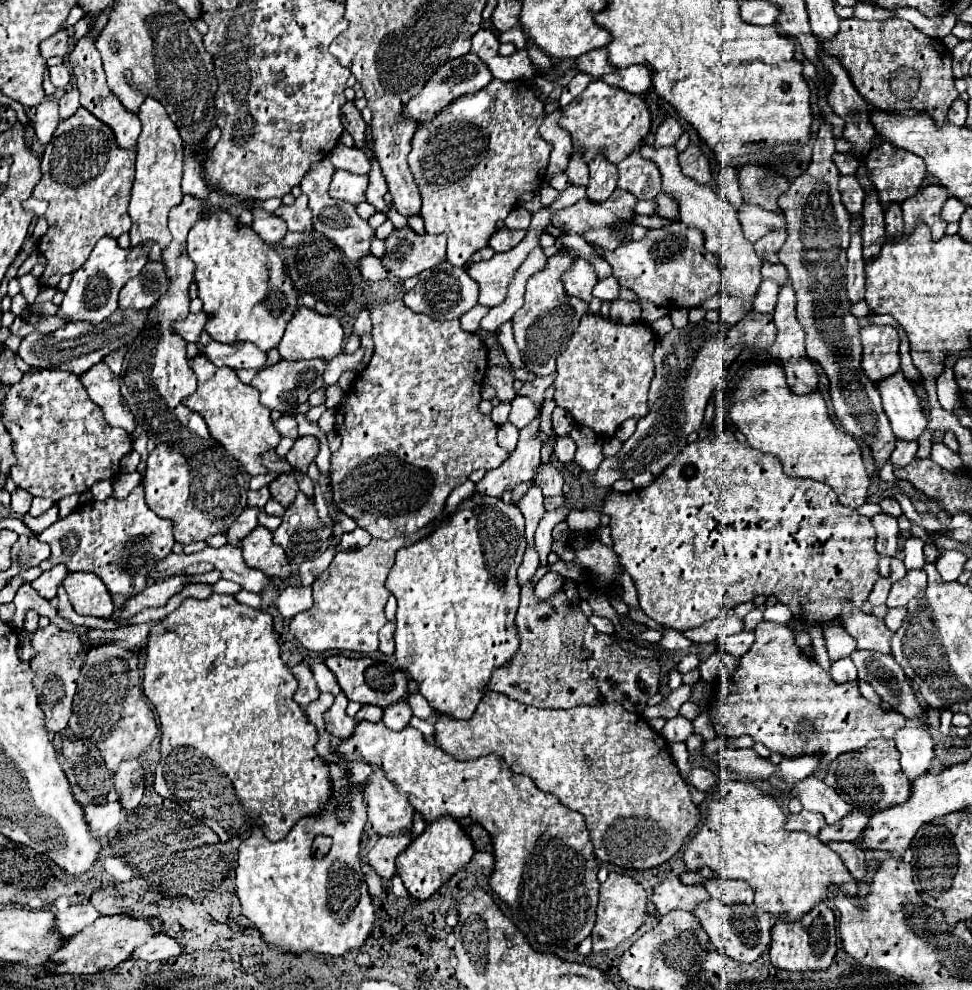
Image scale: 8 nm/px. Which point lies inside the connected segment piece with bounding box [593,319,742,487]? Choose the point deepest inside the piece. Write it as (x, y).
(689, 362)

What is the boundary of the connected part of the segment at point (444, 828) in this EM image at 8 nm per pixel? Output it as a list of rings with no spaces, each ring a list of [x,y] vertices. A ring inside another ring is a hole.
[[[443,815],[423,829],[421,835],[413,837],[403,853],[397,857],[397,875],[403,879],[405,889],[413,899],[431,897],[455,871],[459,871],[473,857],[475,847],[469,835],[461,829],[457,819],[451,815]]]

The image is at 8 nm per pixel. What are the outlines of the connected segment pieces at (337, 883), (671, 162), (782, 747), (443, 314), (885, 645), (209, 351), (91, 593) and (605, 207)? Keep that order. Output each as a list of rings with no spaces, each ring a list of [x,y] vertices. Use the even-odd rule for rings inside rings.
[[[345,759],[337,763],[329,761],[327,765],[331,777],[331,799],[323,805],[323,811],[319,811],[319,815],[307,815],[299,819],[289,831],[289,835],[281,841],[269,841],[265,833],[257,827],[239,845],[235,885],[243,915],[249,917],[249,921],[261,931],[265,943],[283,947],[293,953],[313,951],[323,955],[343,955],[345,951],[363,945],[375,921],[371,897],[361,871],[361,837],[367,823],[367,803],[363,785],[369,783],[373,767],[367,763]],[[317,835],[327,835],[333,839],[331,851],[325,859],[313,859],[311,855],[311,843]]]
[[[645,143],[641,147],[641,155],[649,161],[653,161],[659,171],[661,171],[661,179],[663,179],[663,193],[671,195],[671,199],[675,199],[677,203],[677,219],[681,223],[685,223],[687,227],[699,229],[705,237],[705,249],[711,251],[721,263],[723,269],[723,283],[727,287],[727,291],[731,295],[737,295],[741,299],[745,299],[745,309],[751,309],[755,291],[761,283],[761,257],[755,253],[753,243],[749,243],[741,231],[739,219],[737,219],[737,211],[733,209],[733,205],[725,199],[725,197],[717,197],[707,185],[699,185],[693,179],[689,179],[687,175],[683,175],[681,165],[679,165],[679,151],[675,149],[675,145],[669,147],[653,147],[649,143]]]
[[[761,621],[755,627],[755,643],[747,655],[741,657],[739,669],[733,677],[727,679],[727,697],[713,709],[713,727],[719,737],[739,737],[751,735],[757,743],[763,743],[769,751],[779,751],[787,757],[807,755],[819,751],[825,757],[825,763],[833,761],[837,755],[847,751],[857,751],[865,747],[871,739],[883,737],[891,739],[897,729],[903,727],[905,717],[897,711],[885,711],[877,705],[871,705],[859,691],[857,681],[835,683],[827,671],[811,657],[805,657],[793,637],[793,631],[787,625]]]
[[[445,261],[439,267],[423,271],[419,275],[419,283],[409,293],[405,293],[403,303],[415,313],[425,313],[425,315],[429,315],[437,321],[449,321],[449,319],[461,317],[471,307],[475,307],[477,305],[477,295],[479,295],[479,287],[467,275],[467,271],[459,271],[457,267],[451,267],[451,263]]]
[[[845,599],[841,603],[841,625],[847,629],[847,633],[857,641],[857,649],[873,649],[891,653],[891,637],[893,631],[885,627],[883,619],[875,619],[863,611],[859,611],[853,601]]]
[[[211,341],[209,345],[199,345],[199,349],[215,363],[231,369],[263,369],[267,363],[267,353],[259,347],[239,341],[239,343],[219,343]]]
[[[67,573],[63,587],[69,595],[73,609],[79,615],[93,615],[101,619],[111,619],[113,599],[99,575],[95,573]]]
[[[617,187],[613,191],[613,195],[603,203],[581,199],[573,207],[567,207],[567,211],[559,211],[559,215],[555,215],[555,219],[553,219],[553,225],[557,229],[561,229],[565,235],[571,235],[571,233],[581,235],[587,243],[591,243],[595,249],[599,249],[599,253],[615,251],[619,245],[631,241],[627,231],[635,225],[631,217],[633,217],[633,207],[637,205],[637,201],[639,199],[635,195]]]

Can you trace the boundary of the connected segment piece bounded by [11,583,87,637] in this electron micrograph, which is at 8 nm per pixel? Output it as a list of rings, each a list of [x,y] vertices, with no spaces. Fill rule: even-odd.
[[[23,583],[23,585],[17,589],[15,607],[17,607],[17,611],[15,611],[15,617],[11,619],[11,625],[13,625],[13,627],[21,627],[21,625],[23,625],[25,611],[35,609],[39,615],[45,615],[45,617],[49,617],[51,621],[55,621],[55,625],[59,625],[59,627],[63,627],[63,629],[67,629],[67,631],[75,631],[75,633],[79,633],[81,637],[85,637],[87,627],[73,627],[71,623],[59,619],[55,607],[51,607],[49,601],[43,599],[43,597],[31,587],[31,583]]]

